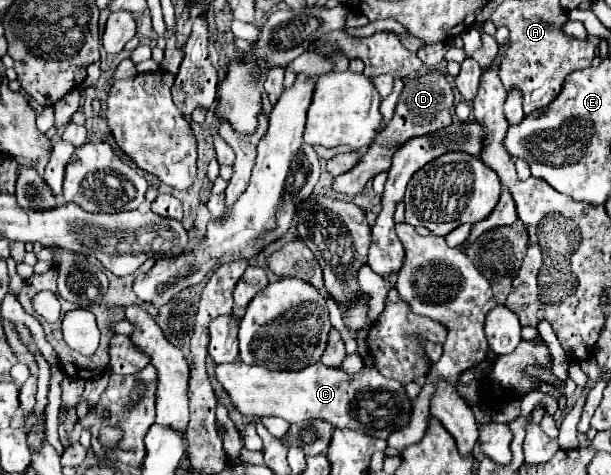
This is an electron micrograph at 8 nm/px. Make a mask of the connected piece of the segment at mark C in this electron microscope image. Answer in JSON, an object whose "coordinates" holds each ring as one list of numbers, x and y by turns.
{"coordinates":[[233,361,227,365,217,365,217,379,223,385,223,389,229,393,237,411,245,417,281,417,289,425,311,421,311,419,323,419,337,429,367,431,367,435,375,435,379,439,389,439,391,431,399,431,401,427,405,427,409,423,411,409,413,409,413,403,399,381,387,379,379,375,375,367,367,367,367,365,359,373,349,375,341,369,327,367,323,363,315,363,301,371,267,371,265,367,259,367,259,365,251,367,241,361]]}

